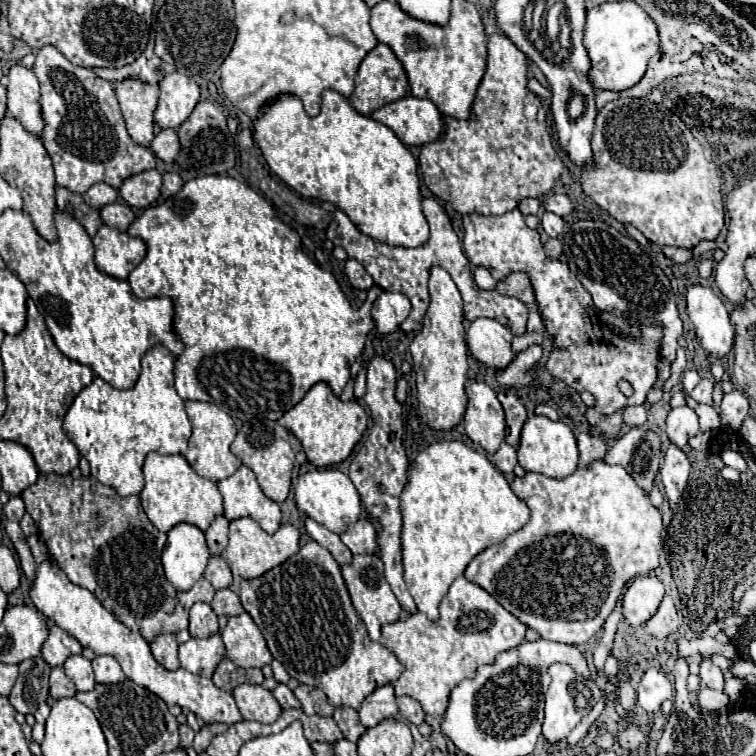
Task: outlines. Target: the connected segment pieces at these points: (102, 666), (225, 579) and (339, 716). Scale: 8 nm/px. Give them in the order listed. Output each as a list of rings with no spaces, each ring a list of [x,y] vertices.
[[[100,655],[92,659],[92,667],[94,667],[94,675],[96,675],[96,683],[120,683],[126,679],[122,667],[118,665],[118,661],[110,655]]]
[[[210,557],[204,577],[214,585],[214,589],[224,589],[232,583],[232,571],[222,557]]]
[[[338,707],[334,711],[334,721],[348,741],[358,741],[360,735],[366,731],[366,727],[358,719],[358,711],[352,707]]]

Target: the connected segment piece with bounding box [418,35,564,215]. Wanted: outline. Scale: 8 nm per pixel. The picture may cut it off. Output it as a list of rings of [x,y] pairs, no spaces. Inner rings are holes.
[[[504,35],[488,37],[488,65],[478,85],[470,117],[464,121],[454,117],[442,117],[444,131],[440,139],[420,147],[418,163],[426,187],[436,197],[448,201],[458,213],[502,215],[506,211],[516,209],[522,199],[548,195],[554,189],[558,177],[562,175],[564,165],[552,145],[552,137],[546,127],[546,111],[542,107],[542,101],[526,89],[526,83],[528,83],[526,55]],[[530,103],[534,103],[540,113],[536,115],[534,121],[524,117],[524,107]]]

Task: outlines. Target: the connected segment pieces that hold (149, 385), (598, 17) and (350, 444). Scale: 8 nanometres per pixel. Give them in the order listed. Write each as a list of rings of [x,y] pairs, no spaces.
[[[154,345],[148,349],[148,353],[142,357],[142,373],[132,389],[114,389],[110,383],[106,383],[100,377],[94,377],[94,381],[84,387],[76,399],[72,401],[66,417],[64,417],[64,431],[66,435],[76,443],[78,451],[88,459],[92,475],[102,483],[114,487],[122,497],[138,495],[144,487],[142,477],[142,463],[146,453],[158,451],[168,455],[184,455],[188,449],[190,439],[190,421],[184,409],[184,399],[174,389],[174,355],[164,345]]]
[[[612,1],[596,5],[586,15],[584,47],[592,59],[590,81],[596,89],[624,91],[636,85],[646,69],[650,57],[660,49],[658,29],[652,17],[640,9],[634,1]]]
[[[320,381],[304,395],[298,405],[286,411],[278,423],[300,439],[302,449],[312,465],[326,467],[344,461],[352,453],[354,445],[368,427],[368,415],[356,399],[340,401],[340,397],[336,397],[332,389]]]

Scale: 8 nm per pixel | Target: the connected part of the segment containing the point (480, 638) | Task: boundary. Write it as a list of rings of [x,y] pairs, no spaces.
[[[464,575],[458,577],[448,593],[444,595],[440,603],[440,619],[430,621],[424,613],[408,615],[406,619],[398,619],[394,623],[388,623],[382,627],[382,643],[400,659],[400,663],[406,667],[406,671],[400,675],[400,679],[394,683],[396,695],[410,695],[414,697],[422,709],[428,715],[442,717],[448,707],[448,693],[454,685],[458,685],[466,677],[474,677],[478,665],[494,663],[494,657],[506,649],[518,647],[524,639],[526,625],[522,625],[512,613],[508,613],[488,591],[484,591],[480,585],[468,581]]]

